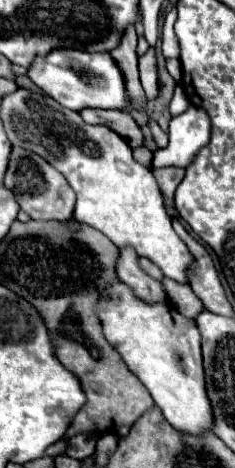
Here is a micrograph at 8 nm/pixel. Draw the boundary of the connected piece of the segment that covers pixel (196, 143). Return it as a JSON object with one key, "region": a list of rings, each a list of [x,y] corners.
{"region":[[[189,108],[179,116],[171,118],[169,146],[153,154],[153,166],[181,166],[191,162],[191,156],[209,142],[211,120],[201,108]]]}

